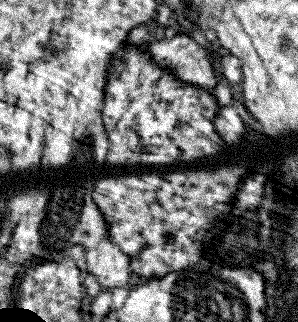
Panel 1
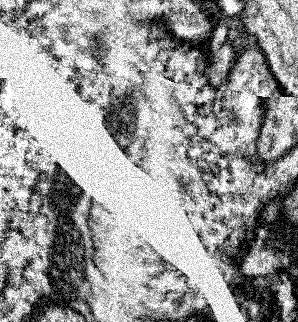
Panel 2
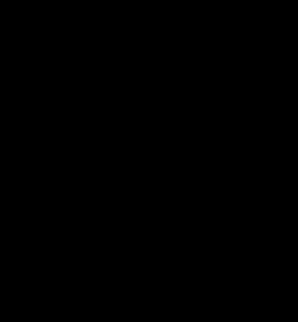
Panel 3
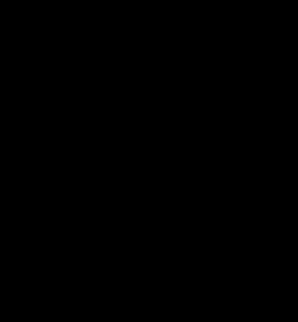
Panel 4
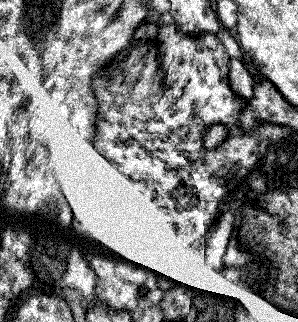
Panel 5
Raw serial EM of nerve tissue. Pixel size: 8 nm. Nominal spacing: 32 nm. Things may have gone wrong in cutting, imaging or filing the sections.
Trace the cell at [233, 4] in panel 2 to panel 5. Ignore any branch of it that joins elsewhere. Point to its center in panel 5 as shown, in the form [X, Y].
[227, 12]

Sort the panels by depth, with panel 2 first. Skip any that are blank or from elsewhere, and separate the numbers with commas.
2, 1, 5

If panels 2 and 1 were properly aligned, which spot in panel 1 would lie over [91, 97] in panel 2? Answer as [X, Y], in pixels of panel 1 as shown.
[59, 127]

